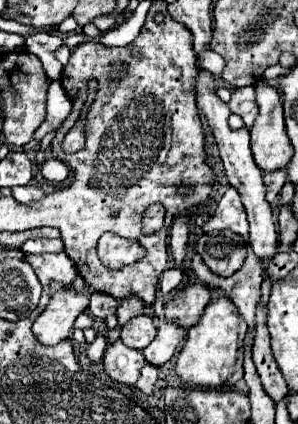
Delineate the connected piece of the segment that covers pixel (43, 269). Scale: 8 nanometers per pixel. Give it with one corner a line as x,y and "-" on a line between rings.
28,254
28,262
34,268
40,284
42,284
42,298
38,308
46,308
50,302
50,280
72,284
72,280
78,276
74,262
64,254

